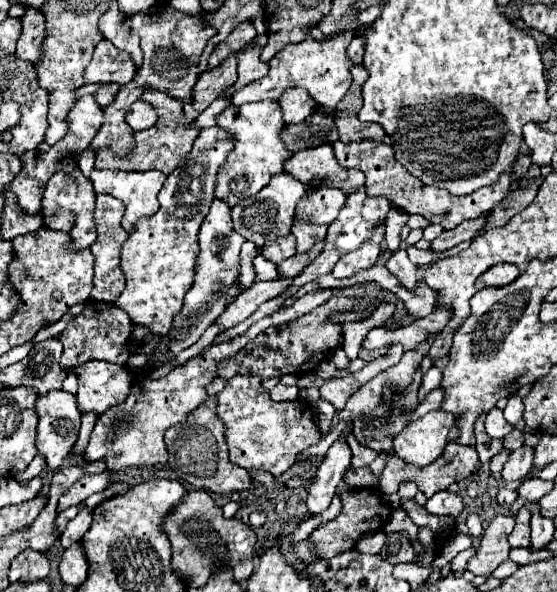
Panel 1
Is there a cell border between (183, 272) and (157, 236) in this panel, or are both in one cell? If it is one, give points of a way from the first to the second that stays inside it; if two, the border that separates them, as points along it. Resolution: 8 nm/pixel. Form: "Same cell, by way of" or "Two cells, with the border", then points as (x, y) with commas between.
Same cell, by way of (172, 252)

